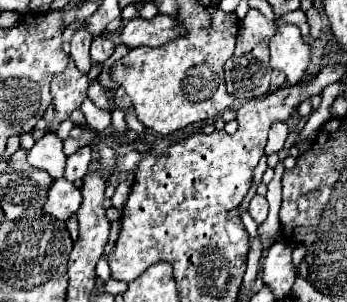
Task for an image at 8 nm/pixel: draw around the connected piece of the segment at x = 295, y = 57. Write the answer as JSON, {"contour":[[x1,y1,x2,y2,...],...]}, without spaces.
{"contour":[[281,24,277,34,269,42,271,68,287,76,287,86,295,86,303,80,309,66,309,46,303,42,299,28,293,24]]}

